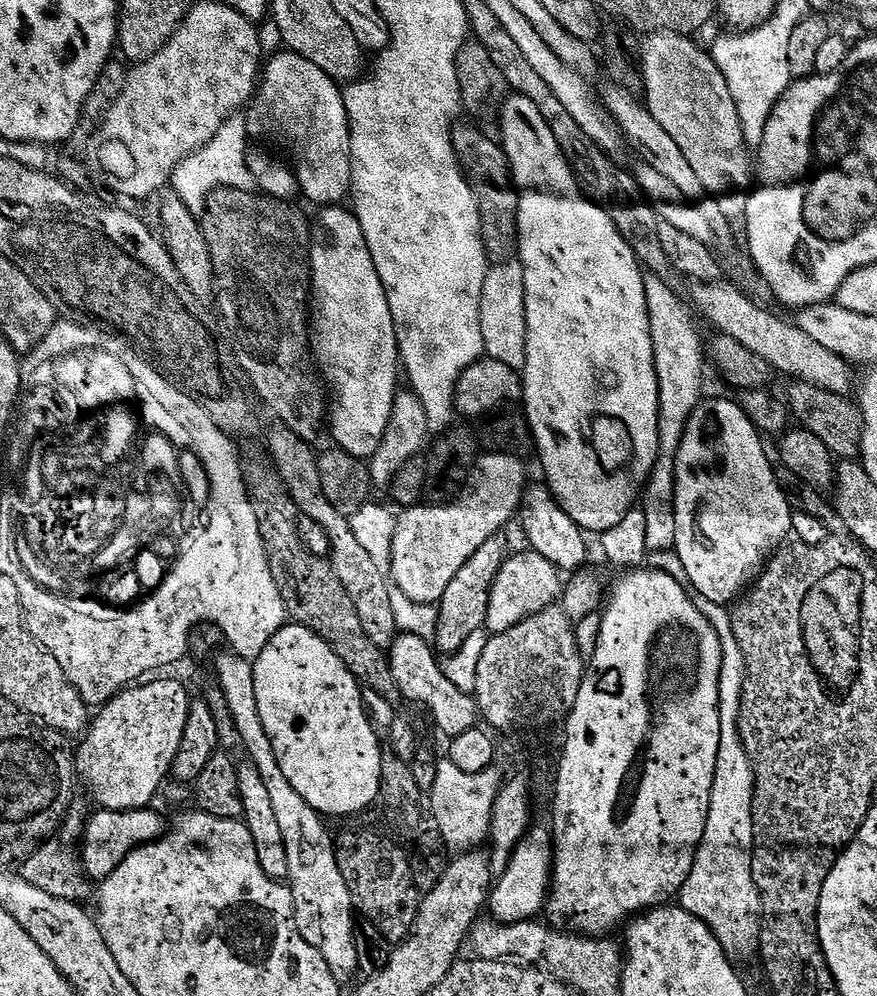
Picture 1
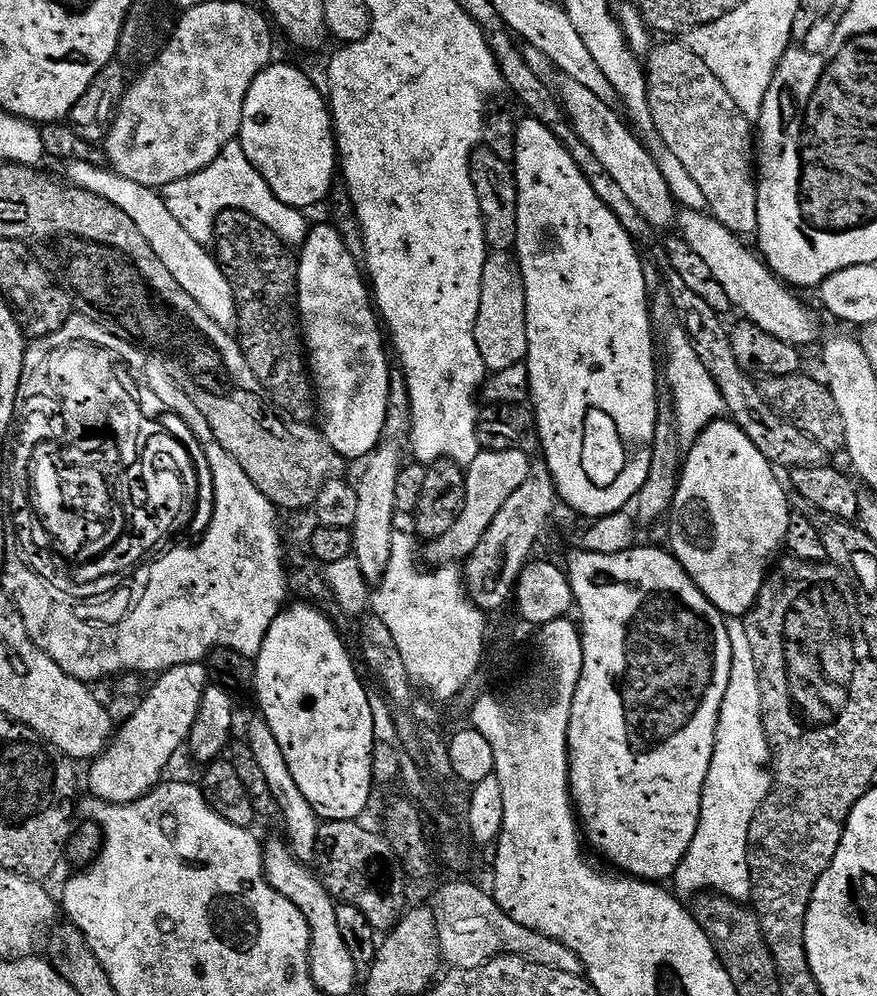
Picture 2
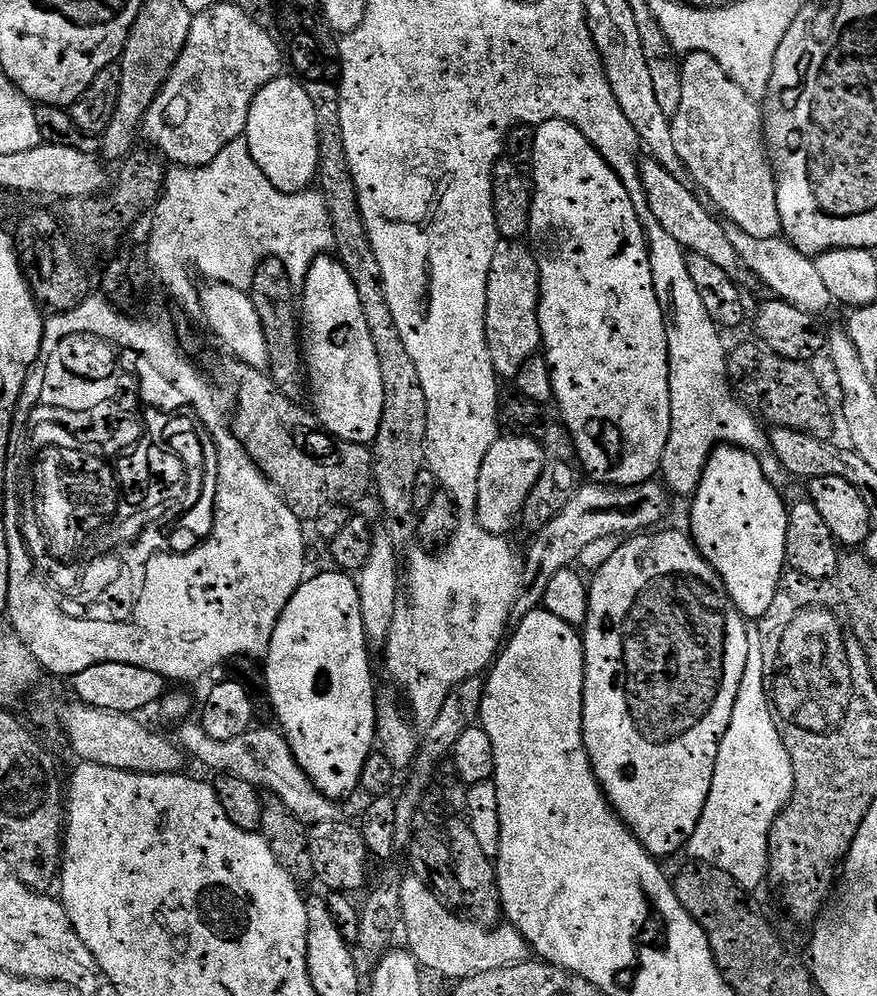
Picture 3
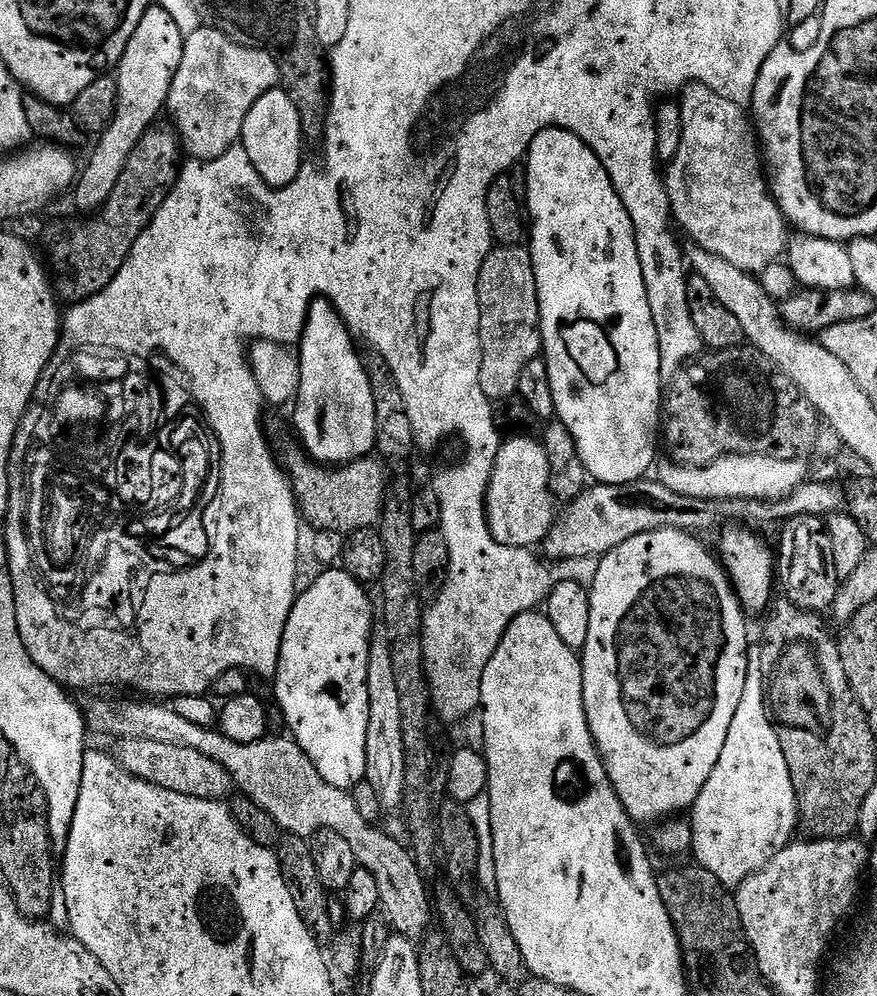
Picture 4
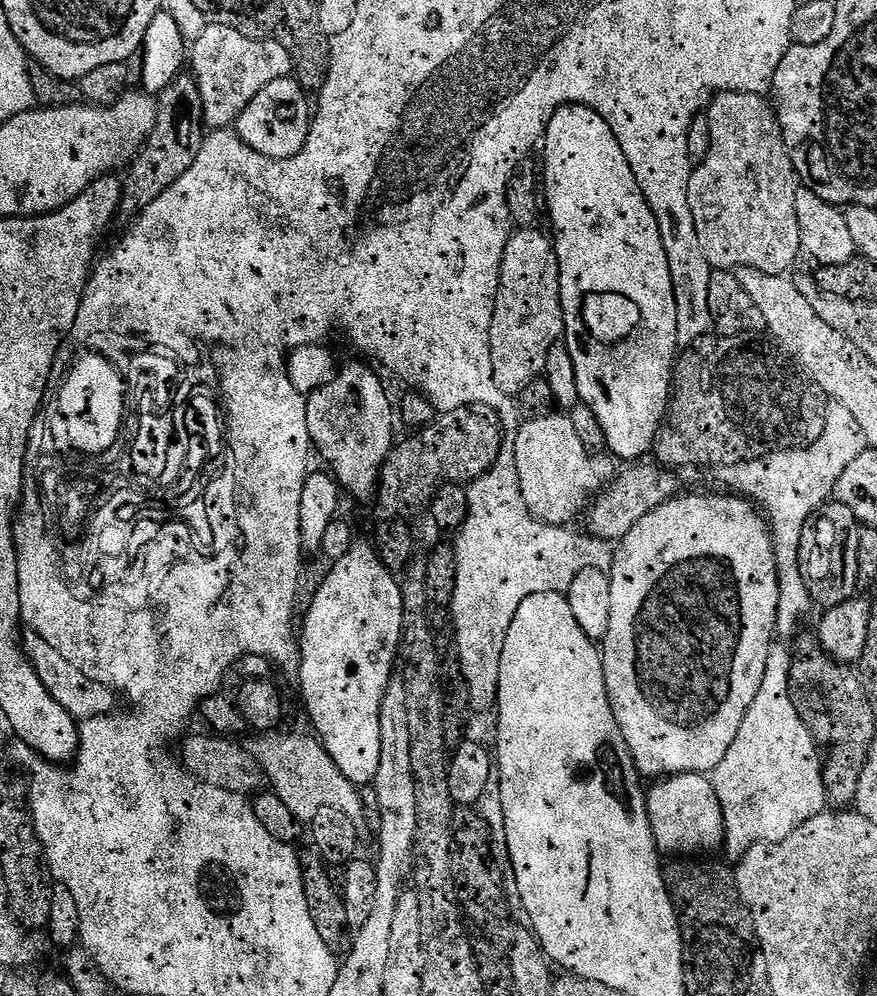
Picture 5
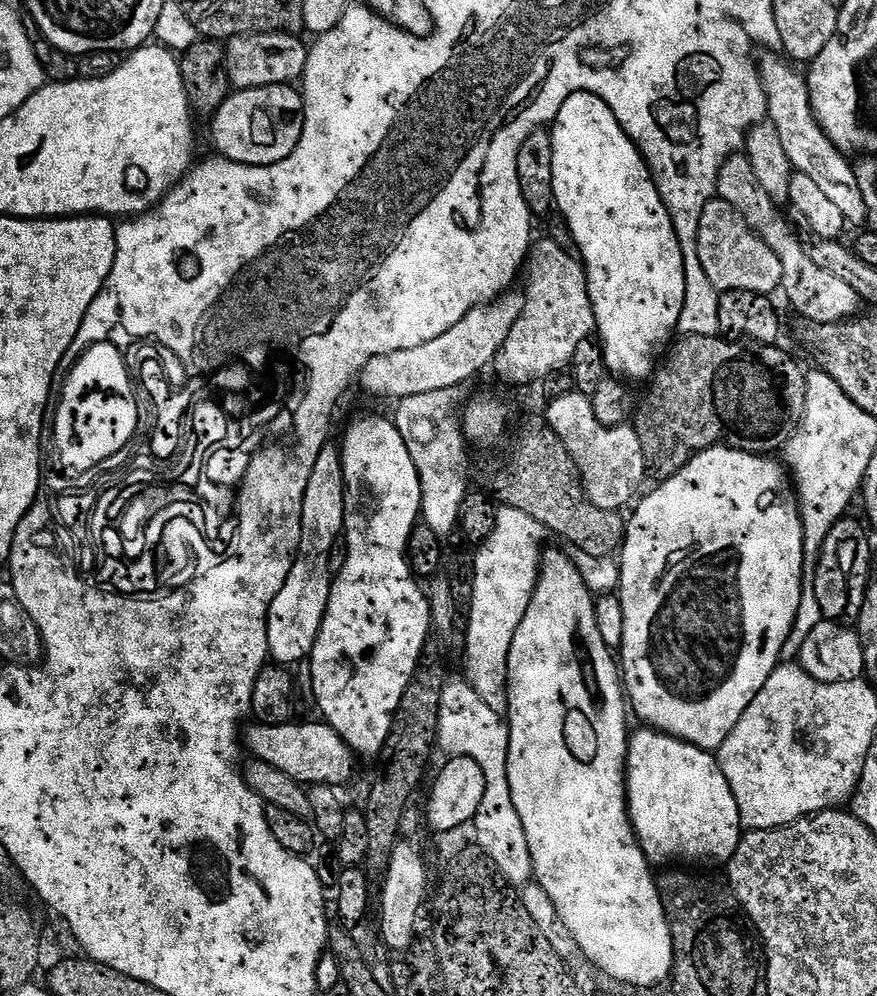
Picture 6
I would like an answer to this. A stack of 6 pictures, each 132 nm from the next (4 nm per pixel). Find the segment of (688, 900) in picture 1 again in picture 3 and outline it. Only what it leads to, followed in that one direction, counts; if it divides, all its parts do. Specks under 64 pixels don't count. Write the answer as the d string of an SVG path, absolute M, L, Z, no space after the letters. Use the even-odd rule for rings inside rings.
M759 631L748 633L748 657L746 670L742 670L742 682L738 686L738 698L734 698L734 710L730 714L730 726L720 743L718 762L714 766L714 782L702 810L702 818L689 838L686 852L693 861L709 864L734 878L734 882L745 890L759 886L768 876L768 829L774 826L784 807L792 799L794 770L790 754L776 729L768 687L764 681L764 659Z

